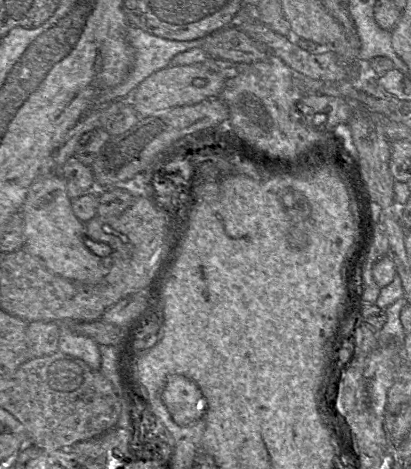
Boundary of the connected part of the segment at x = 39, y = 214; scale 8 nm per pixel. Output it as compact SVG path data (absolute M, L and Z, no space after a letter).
M53 176L53 177L38 177L34 180L31 184L24 204L21 208L21 214L23 215L24 219L24 249L27 250L31 255L39 259L44 263L44 265L54 274L59 275L63 278L74 280L83 284L98 284L103 277L109 272L109 269L103 265L103 258L98 255L93 254L85 245L85 240L90 239L89 237L85 236L85 223L80 221L74 214L72 209L71 198L68 196L67 188L66 188L66 180L61 176Z

